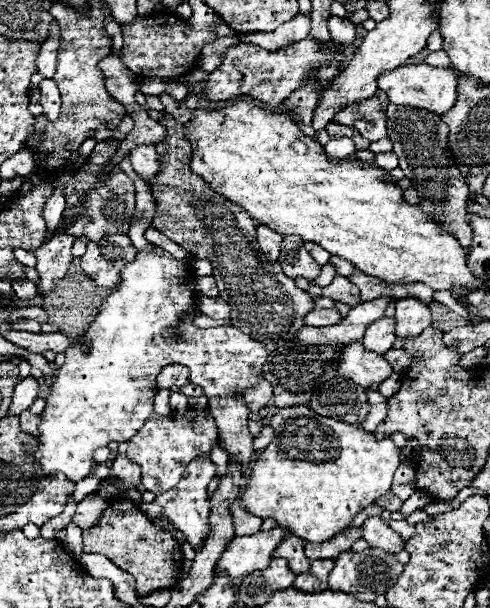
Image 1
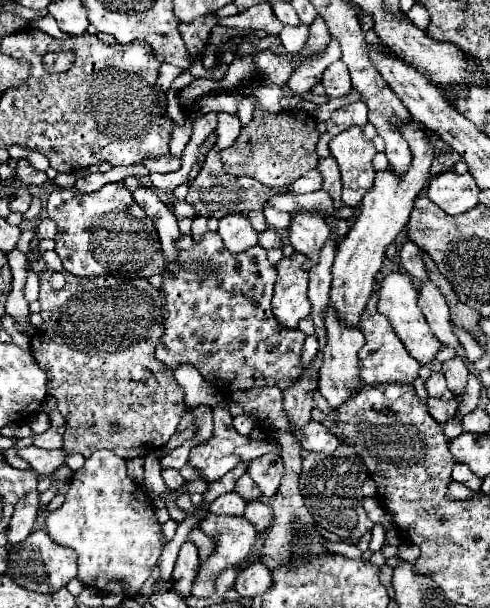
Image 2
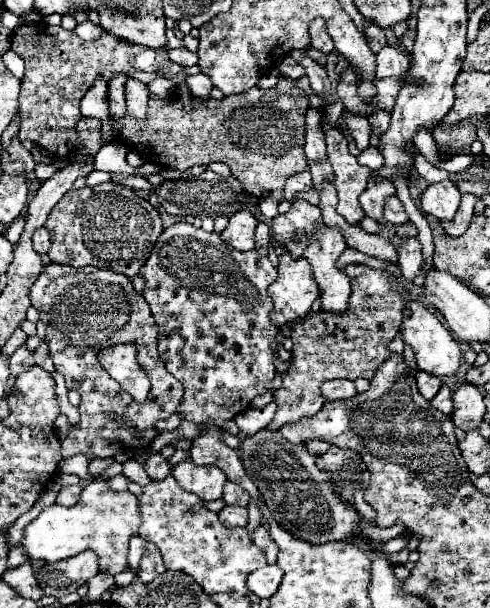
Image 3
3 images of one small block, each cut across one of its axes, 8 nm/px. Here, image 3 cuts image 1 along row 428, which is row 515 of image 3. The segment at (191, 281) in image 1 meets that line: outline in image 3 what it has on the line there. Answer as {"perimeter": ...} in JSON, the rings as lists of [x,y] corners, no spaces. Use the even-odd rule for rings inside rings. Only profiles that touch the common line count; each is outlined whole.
{"perimeter":[[[90,480],[84,486],[80,502],[76,502],[76,506],[64,508],[52,504],[44,508],[40,516],[24,528],[22,548],[30,560],[44,562],[58,562],[84,550],[94,550],[100,560],[100,570],[114,576],[126,570],[128,540],[132,534],[138,532],[138,526],[140,514],[136,506],[136,496],[132,492],[112,492],[108,488],[108,480]]]}

